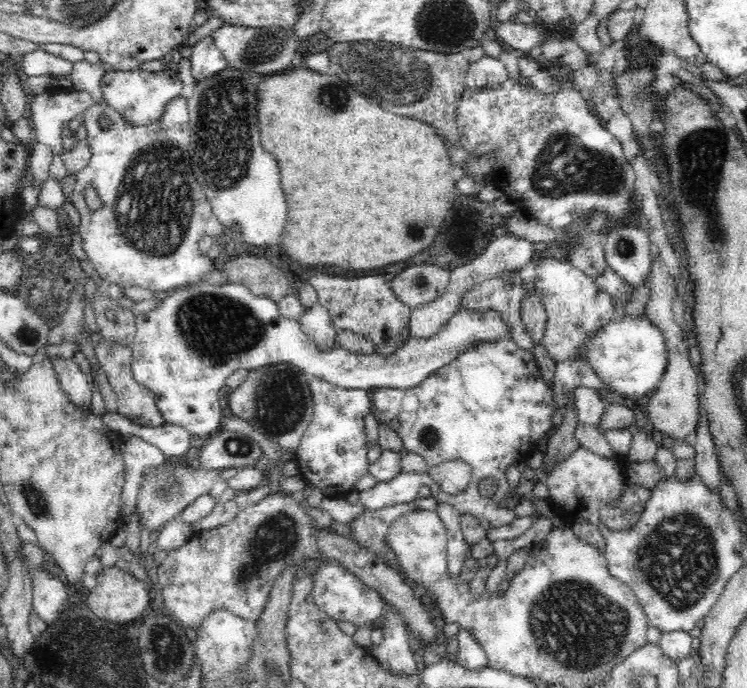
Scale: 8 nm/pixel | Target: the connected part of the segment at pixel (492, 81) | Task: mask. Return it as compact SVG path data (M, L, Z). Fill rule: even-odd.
M488 55L472 62L465 76L466 86L470 89L489 89L508 79L508 72L502 61Z

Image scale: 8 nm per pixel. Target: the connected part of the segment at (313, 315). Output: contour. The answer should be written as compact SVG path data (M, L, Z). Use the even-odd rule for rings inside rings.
M320 304L305 309L299 323L303 333L317 343L318 350L332 350L335 346L335 326L327 312Z

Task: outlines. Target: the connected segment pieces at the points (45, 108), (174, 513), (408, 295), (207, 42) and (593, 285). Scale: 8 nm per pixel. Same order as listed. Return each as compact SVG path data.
M53 89L34 95L30 104L33 142L49 146L54 154L62 154L64 122L74 120L93 104L92 95L78 89Z
M178 456L167 457L166 464L158 468L146 469L147 475L142 474L138 492L138 516L140 526L148 532L158 532L166 523L179 518L181 512L200 495L209 494L210 489L214 486L219 478L227 479L233 476L238 469L224 471L208 471L193 468L184 457Z
M420 263L408 266L390 281L399 302L410 309L434 302L449 286L450 271L434 264Z
M210 36L198 40L191 47L191 74L194 77L195 84L204 81L205 78L212 77L213 74L219 73L223 68L227 68L228 64L216 47L214 40Z
M538 253L534 259L536 263L535 278L531 282L524 281L523 294L526 296L529 288L540 288L545 294L546 304L546 328L544 336L541 340L541 345L544 346L548 356L557 364L566 360L566 358L575 358L575 360L583 360L587 364L586 356L583 356L583 342L593 333L598 327L605 325L614 314L614 300L610 294L601 290L598 287L597 280L593 276L586 275L586 272L581 268L574 267L574 264L564 260L555 260L545 253Z

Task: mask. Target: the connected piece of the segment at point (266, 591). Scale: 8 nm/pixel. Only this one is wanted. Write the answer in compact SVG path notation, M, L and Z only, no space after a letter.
M289 493L267 495L254 505L239 510L230 522L207 529L178 550L168 551L168 556L158 565L157 576L162 586L163 612L172 616L178 624L191 631L198 630L216 610L225 610L234 616L255 624L265 609L266 601L274 586L275 578L287 566L315 552L314 521L306 510L292 499Z

